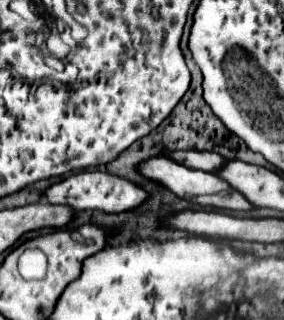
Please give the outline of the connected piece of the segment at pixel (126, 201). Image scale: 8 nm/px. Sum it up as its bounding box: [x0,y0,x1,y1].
[42,172,146,212]

